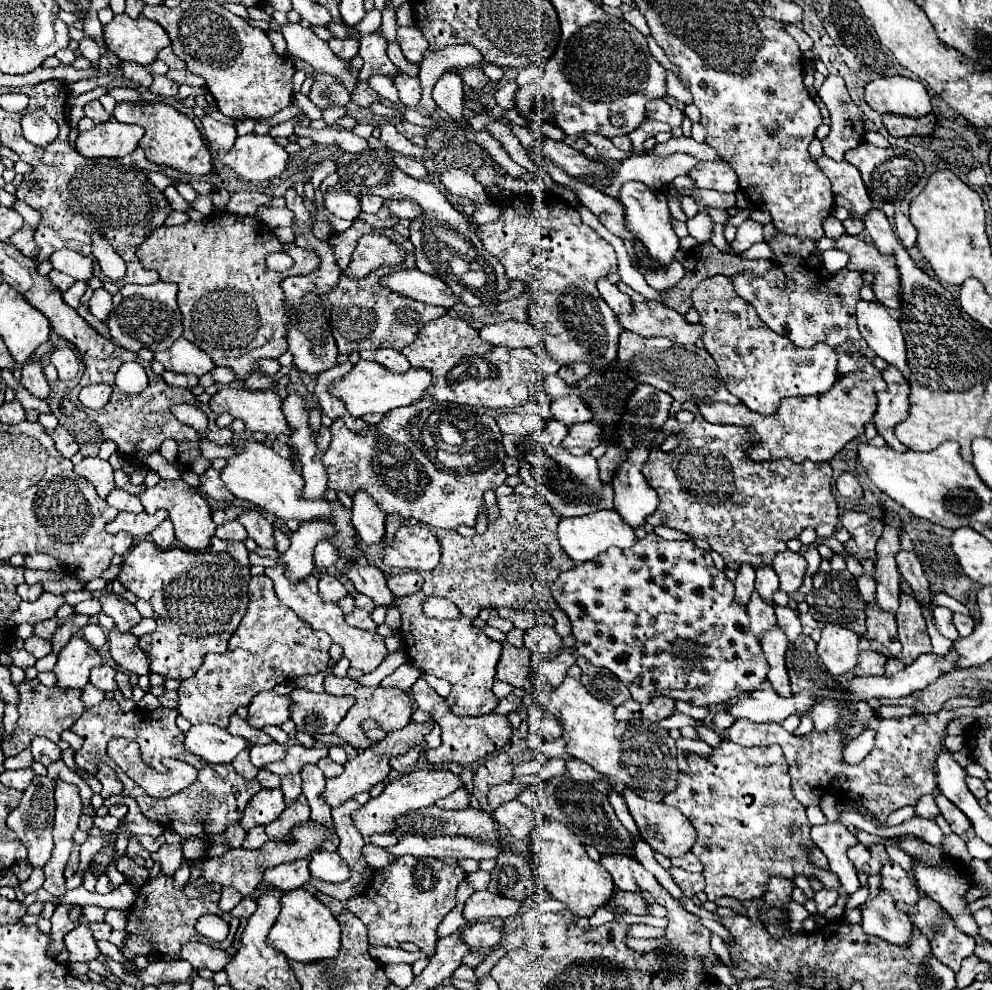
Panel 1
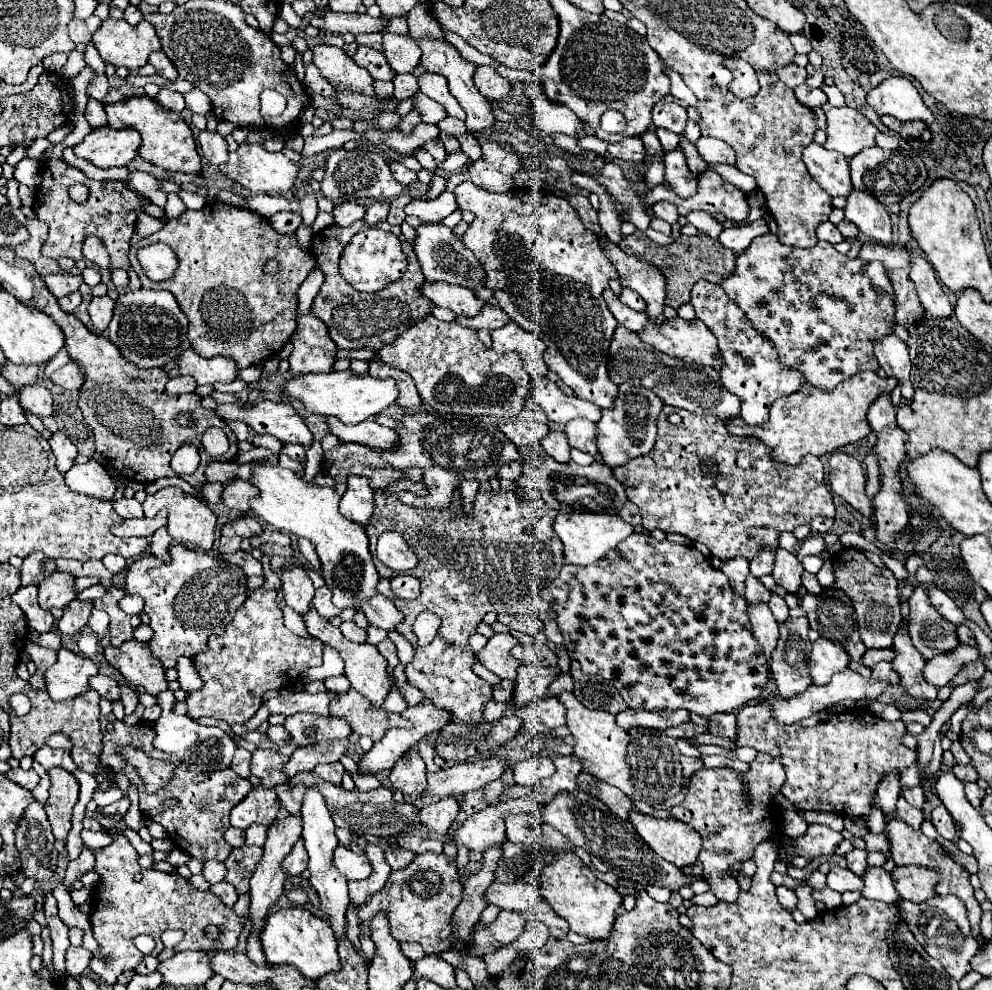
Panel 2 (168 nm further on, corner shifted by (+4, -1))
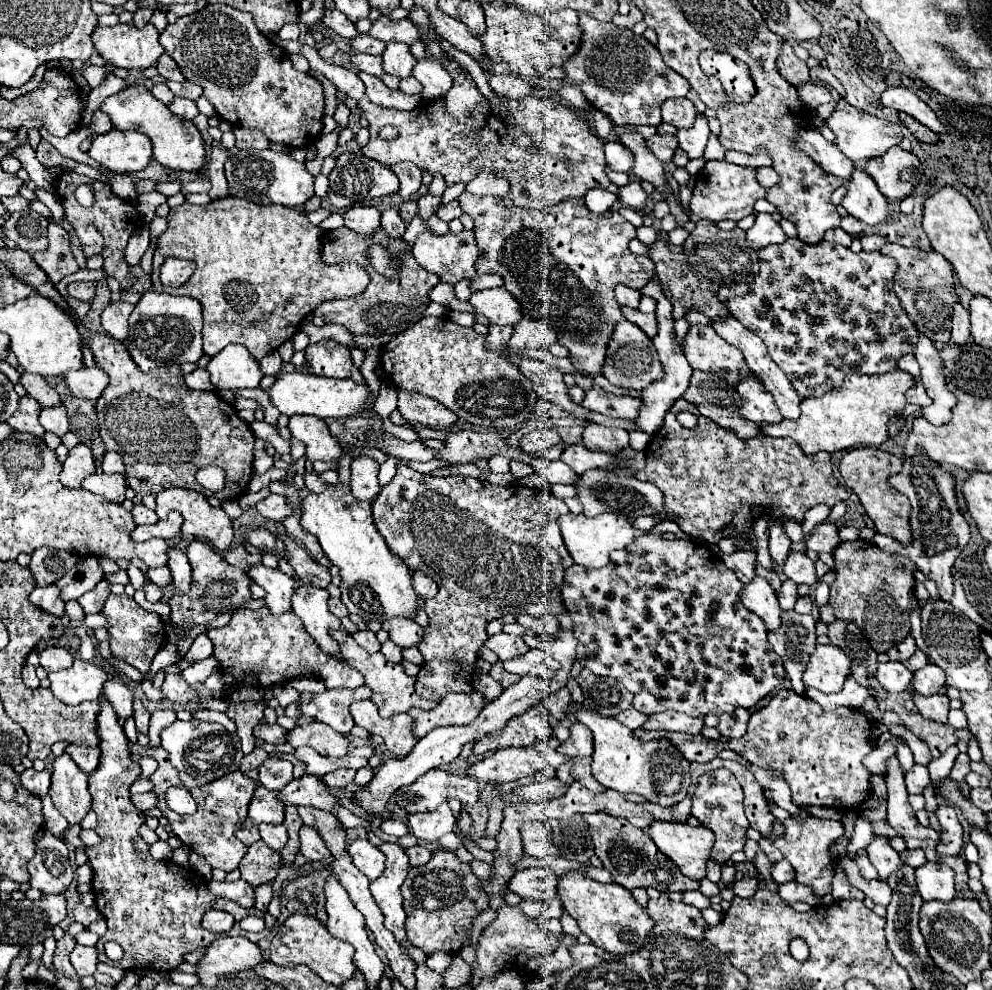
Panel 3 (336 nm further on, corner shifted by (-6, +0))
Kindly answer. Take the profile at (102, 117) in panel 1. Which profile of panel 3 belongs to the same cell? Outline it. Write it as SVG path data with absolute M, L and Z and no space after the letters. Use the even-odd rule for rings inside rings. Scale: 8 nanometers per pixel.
M97 110L97 112L93 114L91 122L89 122L89 128L93 128L97 134L105 134L105 132L109 132L109 130L113 128L113 124L111 124L111 118L109 118L105 112Z

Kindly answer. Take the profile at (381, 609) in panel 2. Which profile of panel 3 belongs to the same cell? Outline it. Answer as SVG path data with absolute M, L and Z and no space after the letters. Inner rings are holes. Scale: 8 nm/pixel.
M395 616L395 618L385 620L383 630L387 630L389 638L401 648L417 646L423 634L423 628L413 618L407 618L407 616Z

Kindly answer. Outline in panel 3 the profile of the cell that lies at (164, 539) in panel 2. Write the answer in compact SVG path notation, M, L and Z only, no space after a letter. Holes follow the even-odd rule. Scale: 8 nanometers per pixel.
M173 546L169 550L169 562L167 562L169 570L171 570L171 576L173 576L173 584L181 590L181 592L187 592L189 590L189 584L191 584L191 566L189 566L189 560L187 556L177 548Z

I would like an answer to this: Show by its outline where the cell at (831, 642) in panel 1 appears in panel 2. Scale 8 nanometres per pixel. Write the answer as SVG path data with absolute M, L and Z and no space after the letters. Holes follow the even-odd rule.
M817 639L809 655L809 675L813 685L827 685L835 671L843 671L849 665L849 655L829 639Z

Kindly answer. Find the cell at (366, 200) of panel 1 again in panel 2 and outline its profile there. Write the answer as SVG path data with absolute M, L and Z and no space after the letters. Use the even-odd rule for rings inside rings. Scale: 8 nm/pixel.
M375 201L371 207L367 207L365 223L369 223L369 225L381 223L381 221L387 219L387 213L389 213L389 203L385 203L385 201Z

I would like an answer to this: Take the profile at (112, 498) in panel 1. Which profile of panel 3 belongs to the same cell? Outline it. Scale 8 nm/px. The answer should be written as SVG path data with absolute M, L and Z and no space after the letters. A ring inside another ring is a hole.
M135 504L133 510L131 510L131 514L133 514L135 524L155 524L159 520L157 514L155 514L155 510L147 508L145 504Z

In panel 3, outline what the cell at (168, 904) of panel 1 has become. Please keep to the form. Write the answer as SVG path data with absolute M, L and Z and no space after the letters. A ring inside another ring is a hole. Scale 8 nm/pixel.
M101 698L101 714L97 718L97 728L101 734L101 760L97 770L89 776L89 792L93 794L91 808L97 812L97 834L101 836L99 846L89 846L87 856L93 866L93 892L95 908L103 914L107 922L107 932L99 940L99 960L107 962L103 952L103 942L113 940L125 950L119 966L123 970L175 970L181 964L183 954L205 948L217 938L217 934L201 926L201 918L207 910L217 908L235 916L235 928L231 936L247 936L251 942L265 938L275 924L271 914L265 914L265 930L255 936L239 928L241 918L249 916L249 908L241 908L227 898L215 898L209 894L207 882L193 878L194 874L170 860L157 861L149 854L149 844L137 834L137 828L145 822L141 810L137 810L129 800L129 786L139 776L139 764L129 758L127 736L117 722L115 710L105 698Z

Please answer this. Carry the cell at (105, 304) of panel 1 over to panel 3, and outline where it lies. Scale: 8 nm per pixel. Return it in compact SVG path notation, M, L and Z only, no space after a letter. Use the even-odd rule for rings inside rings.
M123 300L111 302L101 312L101 326L103 326L103 330L109 336L117 338L117 340L125 340L125 336L127 336L127 320L129 320L131 310L133 310L133 304L127 304Z

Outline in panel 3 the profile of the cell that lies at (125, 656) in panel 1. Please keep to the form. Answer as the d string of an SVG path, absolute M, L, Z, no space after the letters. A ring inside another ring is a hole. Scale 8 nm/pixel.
M165 674L165 682L161 686L161 692L165 698L173 702L189 702L197 698L197 692L179 676L179 674Z

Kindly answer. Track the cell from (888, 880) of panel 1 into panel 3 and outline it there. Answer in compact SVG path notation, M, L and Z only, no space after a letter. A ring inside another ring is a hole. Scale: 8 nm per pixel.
M925 862L923 866L915 868L917 888L923 900L943 900L949 902L955 898L953 886L953 870L941 862Z

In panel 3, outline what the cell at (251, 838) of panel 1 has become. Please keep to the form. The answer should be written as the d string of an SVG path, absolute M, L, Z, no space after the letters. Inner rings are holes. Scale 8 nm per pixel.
M261 824L259 826L259 832L261 832L261 840L273 848L273 850L281 850L287 842L287 828L283 824L279 826L273 826L273 824Z

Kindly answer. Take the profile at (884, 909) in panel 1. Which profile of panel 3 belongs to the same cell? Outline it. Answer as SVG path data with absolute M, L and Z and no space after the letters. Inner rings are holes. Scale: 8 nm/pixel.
M881 836L873 838L873 842L867 846L867 854L869 854L873 866L877 868L881 882L887 882L889 876L893 872L897 872L901 868L901 864L903 864L899 854L889 846L889 840L881 838Z

